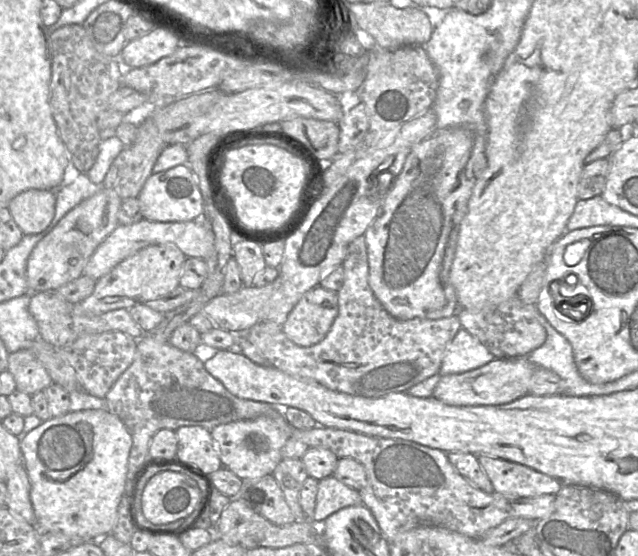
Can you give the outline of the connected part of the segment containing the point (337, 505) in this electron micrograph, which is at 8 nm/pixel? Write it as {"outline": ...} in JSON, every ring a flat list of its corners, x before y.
{"outline":[[333,476,319,480,312,522,322,525,327,517,340,509,363,504,360,493]]}

